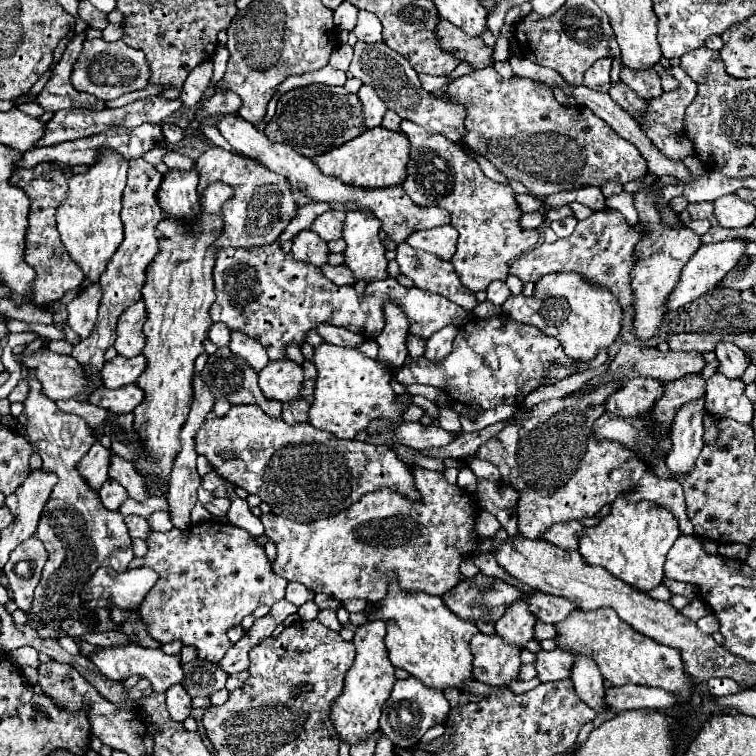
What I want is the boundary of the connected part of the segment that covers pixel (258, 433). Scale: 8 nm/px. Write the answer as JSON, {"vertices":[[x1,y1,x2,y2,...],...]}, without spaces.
{"vertices":[[234,405,224,417,206,419,196,435,196,453,204,455,220,477,242,487,246,493,258,495,262,501,272,505,278,517,286,517,290,521,318,521,336,515,358,503,366,493,384,487,406,495,406,499,412,501,422,499,414,485,412,471,402,465,396,453,386,445,376,447,358,439,338,439,328,431,310,427,310,423,286,423,284,419,270,417,258,405]]}

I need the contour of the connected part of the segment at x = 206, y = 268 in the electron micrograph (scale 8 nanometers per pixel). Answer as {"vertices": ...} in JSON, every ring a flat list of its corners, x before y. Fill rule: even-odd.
{"vertices":[[212,183,200,197,202,215,196,229,174,223,170,217,158,223,160,253,158,259,154,259,154,263,150,265,146,283,142,287,142,301,148,313,144,325,144,333,148,337,144,357,148,359,148,367,140,375,138,387,146,391,146,399,134,409,134,427,146,441,146,457,142,455,142,459,138,459,138,469,144,475,158,475,162,479,160,485,156,485,154,481,146,481,150,495,166,495,168,473,174,455,178,453,178,431,186,421,190,409,194,361,204,353,206,331,212,323,208,309,214,303,212,267,216,251,210,251,210,243,214,243,214,235,218,235,218,231,222,229,218,211,230,199,230,195,230,185],[154,455,156,461,152,459]]}

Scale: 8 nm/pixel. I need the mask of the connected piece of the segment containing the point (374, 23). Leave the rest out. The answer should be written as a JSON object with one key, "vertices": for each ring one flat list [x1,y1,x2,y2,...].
{"vertices":[[360,11,358,13,358,21,356,27,352,29,352,33,356,35,358,41,382,41,382,23,368,11]]}

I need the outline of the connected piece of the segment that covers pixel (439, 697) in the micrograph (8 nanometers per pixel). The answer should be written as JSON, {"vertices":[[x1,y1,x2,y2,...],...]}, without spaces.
{"vertices":[[408,677,404,681,394,683,392,695,382,705,380,729,396,747,412,749,430,727,446,721,448,711,450,711,450,705,444,699,442,691,430,691,430,687,422,687,422,683,418,683,418,679]]}

